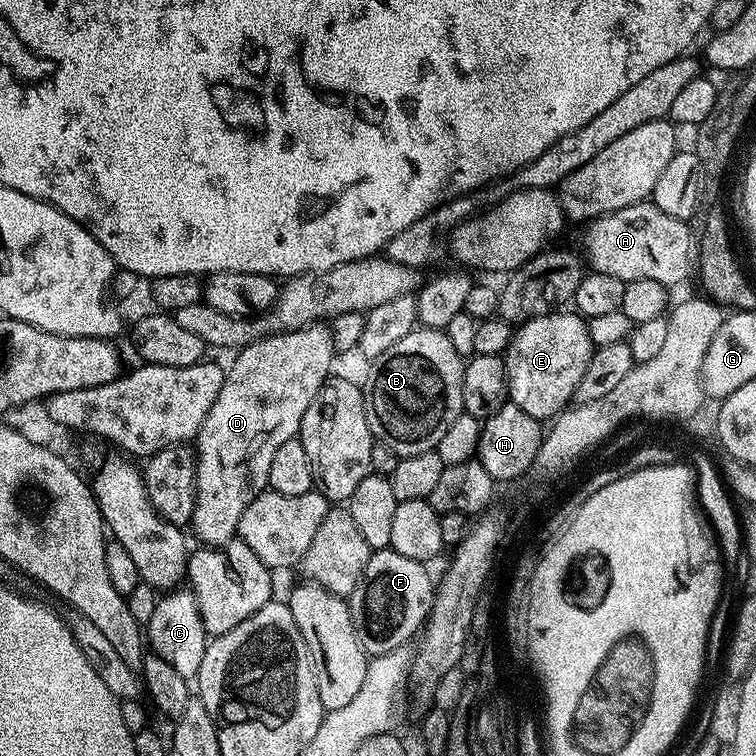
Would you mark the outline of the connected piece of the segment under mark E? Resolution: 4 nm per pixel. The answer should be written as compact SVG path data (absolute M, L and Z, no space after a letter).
M553 310L547 316L536 316L519 325L512 337L512 345L509 346L504 356L504 365L508 371L509 401L522 410L526 410L526 414L530 414L535 420L541 422L559 416L569 407L570 401L576 395L578 382L582 382L588 369L588 363L592 361L594 351L594 343L588 333L585 317L572 310L560 311L564 310Z

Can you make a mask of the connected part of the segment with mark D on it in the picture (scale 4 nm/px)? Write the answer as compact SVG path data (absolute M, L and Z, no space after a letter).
M309 326L303 330L294 332L277 332L270 336L265 336L263 340L256 340L253 344L247 344L244 348L239 349L235 353L236 361L232 365L227 365L224 373L224 381L222 382L222 390L218 390L218 398L214 398L214 406L210 406L210 410L206 414L206 418L200 427L200 433L196 435L194 441L194 469L196 472L196 501L192 510L192 518L190 528L196 531L196 536L200 539L199 543L204 546L223 546L229 540L236 536L236 527L242 518L242 510L246 510L248 503L252 501L253 496L258 492L265 491L268 488L268 479L270 478L270 461L274 459L274 453L278 450L278 446L282 446L282 442L293 439L300 431L300 423L306 414L306 410L310 406L310 402L314 402L314 398L318 394L318 390L324 381L329 379L330 371L328 367L332 364L334 351L332 348L332 339L329 336L329 329L324 326Z

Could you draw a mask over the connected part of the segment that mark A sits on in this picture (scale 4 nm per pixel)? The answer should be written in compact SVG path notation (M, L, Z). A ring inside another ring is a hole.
M651 202L631 204L617 212L597 216L584 232L586 264L593 272L611 274L626 282L654 278L669 286L680 284L694 268L694 241L685 221L674 218Z

